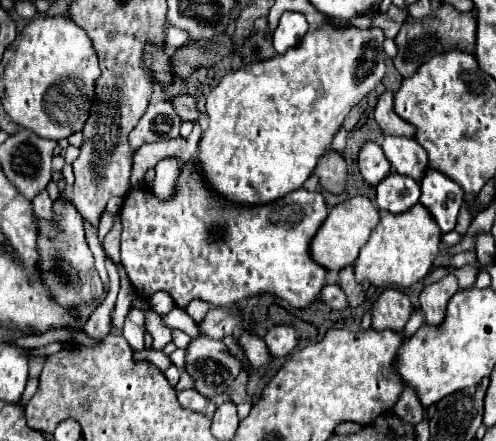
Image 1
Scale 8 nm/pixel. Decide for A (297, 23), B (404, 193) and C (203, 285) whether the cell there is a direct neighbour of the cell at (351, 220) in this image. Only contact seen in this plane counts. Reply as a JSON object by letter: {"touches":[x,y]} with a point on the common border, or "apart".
{"A":"apart","B":{"touches":[377,206]},"C":{"touches":[309,244]}}

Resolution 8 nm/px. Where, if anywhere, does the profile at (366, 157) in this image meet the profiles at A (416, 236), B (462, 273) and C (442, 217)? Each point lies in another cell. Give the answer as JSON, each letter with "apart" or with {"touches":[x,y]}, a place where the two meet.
{"A":"apart","B":"apart","C":"apart"}

